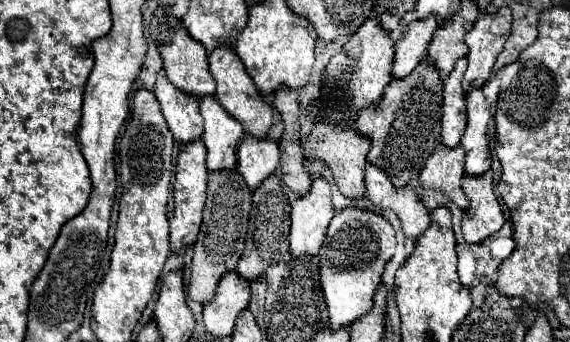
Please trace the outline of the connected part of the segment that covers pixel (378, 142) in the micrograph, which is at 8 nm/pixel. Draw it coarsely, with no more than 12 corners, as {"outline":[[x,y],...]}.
{"outline":[[427,62],[359,114],[367,160],[419,186],[441,142],[443,78]]}

